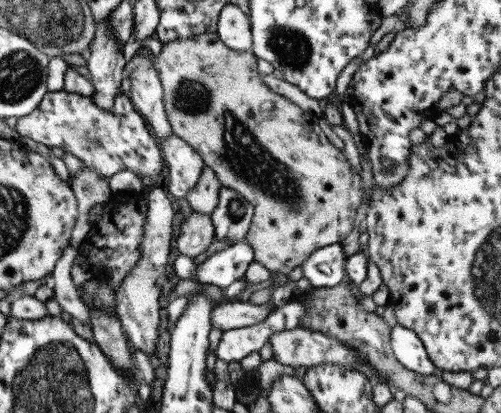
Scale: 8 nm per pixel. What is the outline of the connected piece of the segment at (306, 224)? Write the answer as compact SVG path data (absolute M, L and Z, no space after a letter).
M215 32L165 43L161 52L157 56L152 56L153 67L158 73L160 82L164 88L163 104L173 133L186 144L189 144L201 156L204 164L213 170L222 186L237 190L237 192L241 193L241 196L244 196L254 206L250 228L244 238L244 241L253 247L254 260L263 264L272 274L283 273L284 275L289 275L293 268L302 266L313 251L321 247L330 248L339 246L344 238L353 230L353 222L357 218L357 210L363 204L363 185L361 185L361 173L351 167L344 149L335 148L329 142L318 125L319 118L315 116L315 113L301 109L299 105L291 102L287 97L281 95L281 93L270 89L263 82L262 76L258 72L257 62L258 59L253 55L253 52L237 52L237 50L229 49L221 42L218 34Z

